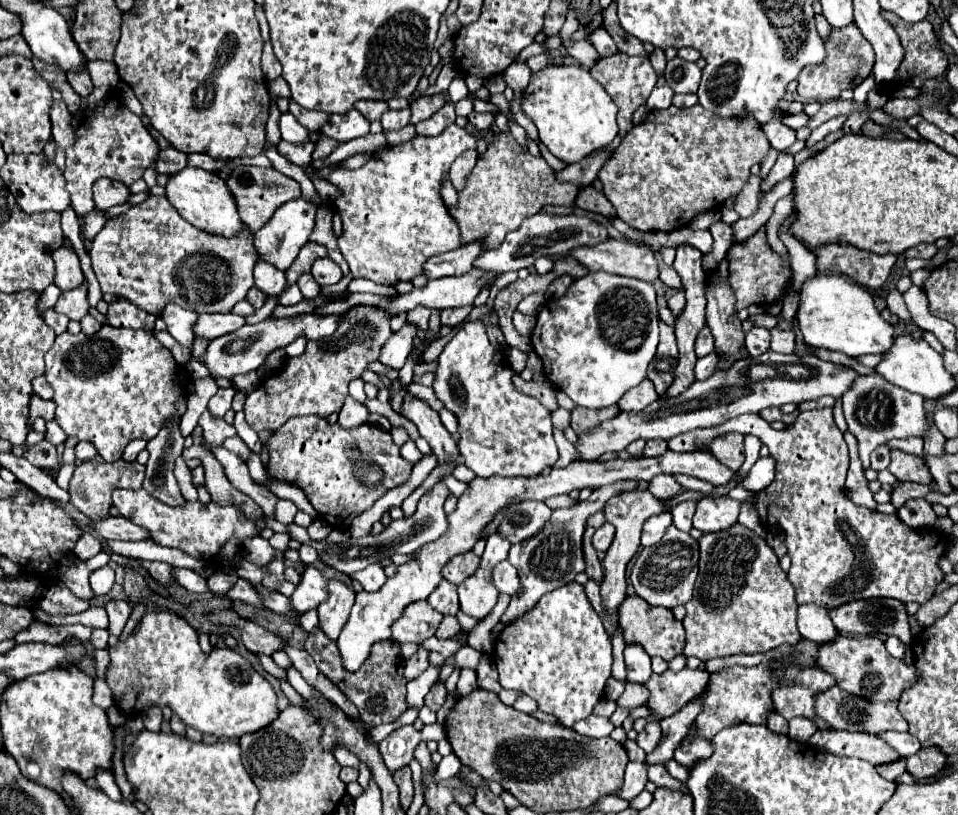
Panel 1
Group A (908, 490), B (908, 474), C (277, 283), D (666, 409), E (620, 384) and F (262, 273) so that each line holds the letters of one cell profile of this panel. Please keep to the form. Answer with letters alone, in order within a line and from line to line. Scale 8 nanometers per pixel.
A
B
C F
D
E

